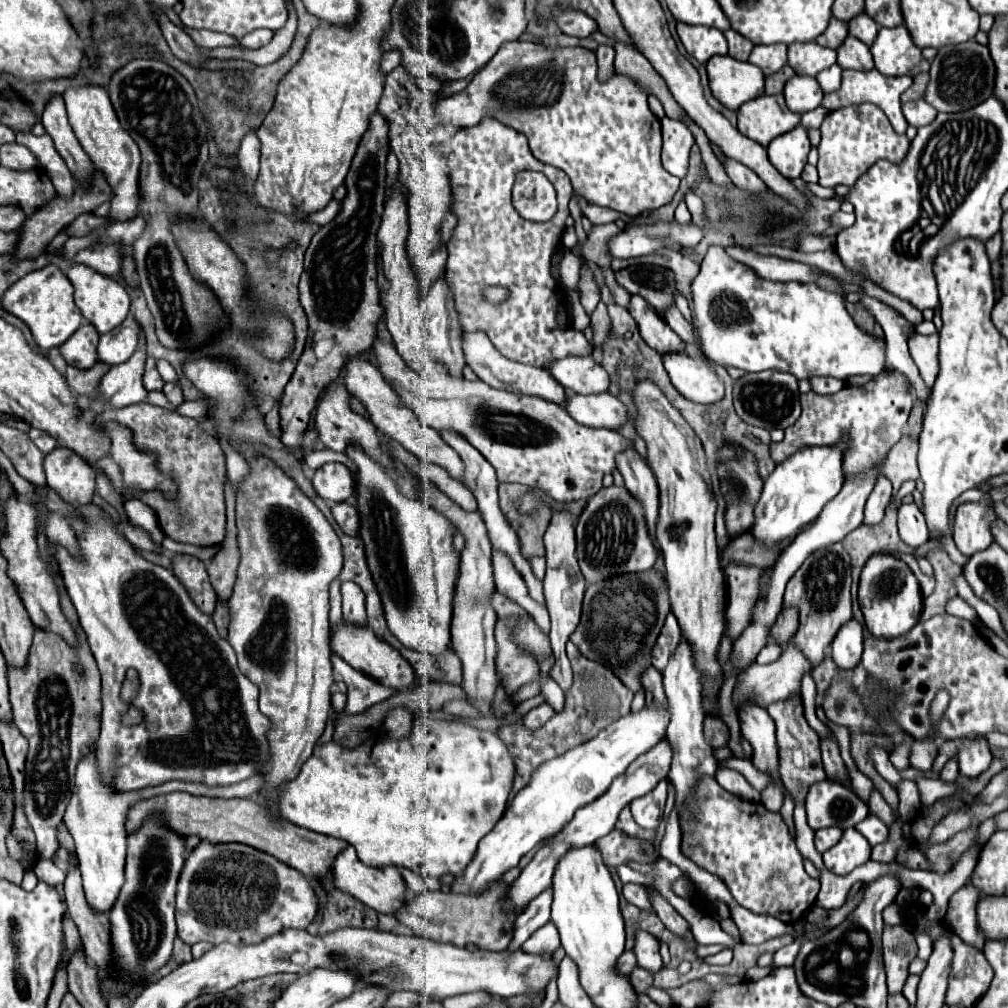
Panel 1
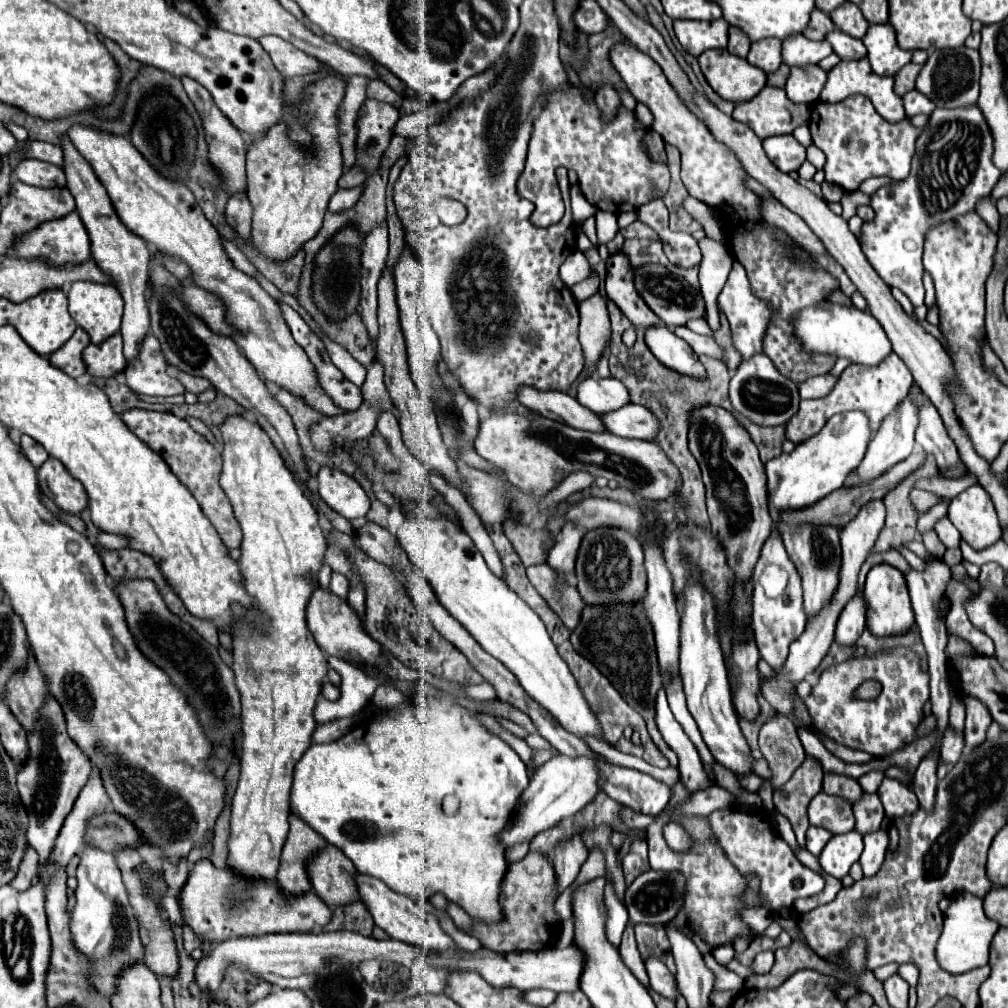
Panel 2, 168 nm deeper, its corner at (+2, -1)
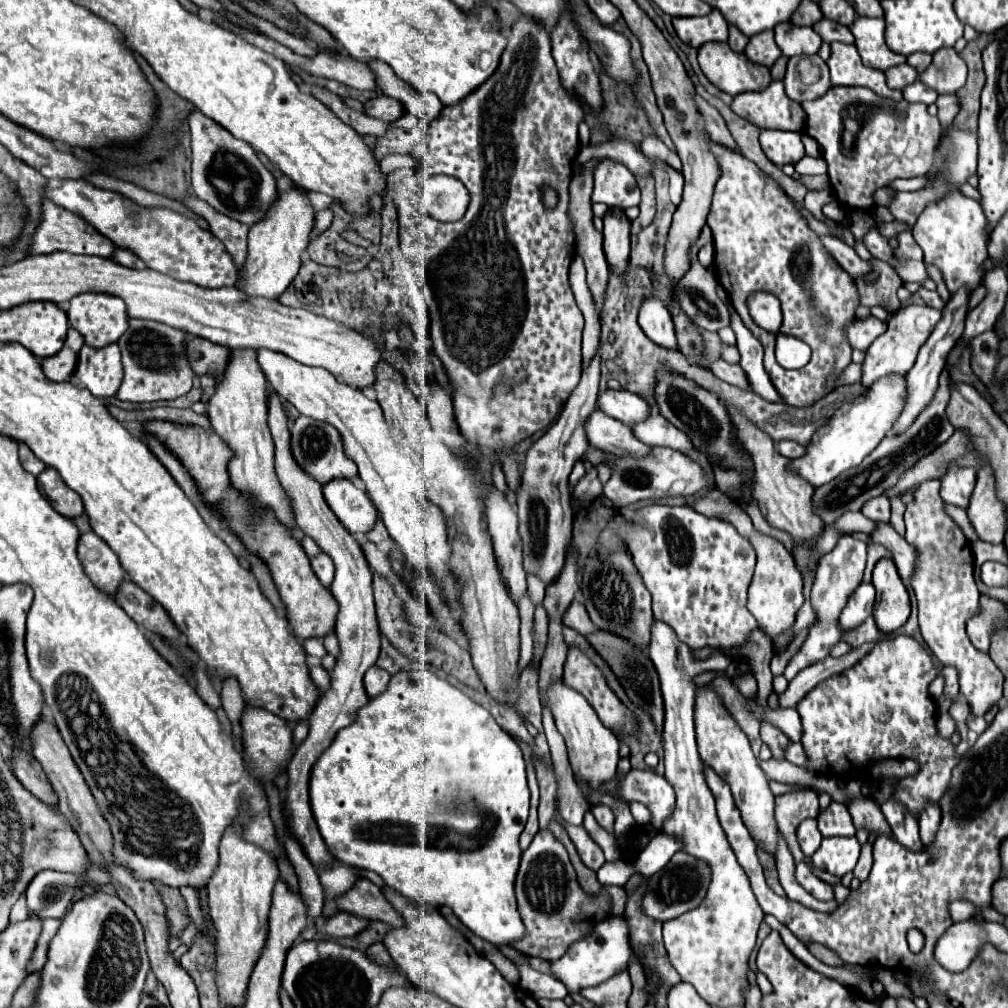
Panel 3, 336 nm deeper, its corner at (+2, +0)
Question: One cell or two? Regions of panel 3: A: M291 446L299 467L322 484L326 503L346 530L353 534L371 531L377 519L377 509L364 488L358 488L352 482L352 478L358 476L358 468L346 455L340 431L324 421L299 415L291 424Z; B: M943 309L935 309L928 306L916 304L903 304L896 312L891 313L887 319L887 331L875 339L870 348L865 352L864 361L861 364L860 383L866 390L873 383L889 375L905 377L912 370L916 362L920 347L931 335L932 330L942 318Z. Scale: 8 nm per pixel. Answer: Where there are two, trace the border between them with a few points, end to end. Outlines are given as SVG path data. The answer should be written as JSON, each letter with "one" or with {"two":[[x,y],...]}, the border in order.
{"A":{"two":[[351,480],[345,477],[331,478],[322,484]]},"B":"one"}

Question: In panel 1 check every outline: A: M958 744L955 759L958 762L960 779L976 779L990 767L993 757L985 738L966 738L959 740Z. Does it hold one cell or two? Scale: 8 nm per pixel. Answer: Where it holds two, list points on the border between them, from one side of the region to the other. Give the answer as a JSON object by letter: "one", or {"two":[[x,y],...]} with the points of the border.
{"A":"one"}

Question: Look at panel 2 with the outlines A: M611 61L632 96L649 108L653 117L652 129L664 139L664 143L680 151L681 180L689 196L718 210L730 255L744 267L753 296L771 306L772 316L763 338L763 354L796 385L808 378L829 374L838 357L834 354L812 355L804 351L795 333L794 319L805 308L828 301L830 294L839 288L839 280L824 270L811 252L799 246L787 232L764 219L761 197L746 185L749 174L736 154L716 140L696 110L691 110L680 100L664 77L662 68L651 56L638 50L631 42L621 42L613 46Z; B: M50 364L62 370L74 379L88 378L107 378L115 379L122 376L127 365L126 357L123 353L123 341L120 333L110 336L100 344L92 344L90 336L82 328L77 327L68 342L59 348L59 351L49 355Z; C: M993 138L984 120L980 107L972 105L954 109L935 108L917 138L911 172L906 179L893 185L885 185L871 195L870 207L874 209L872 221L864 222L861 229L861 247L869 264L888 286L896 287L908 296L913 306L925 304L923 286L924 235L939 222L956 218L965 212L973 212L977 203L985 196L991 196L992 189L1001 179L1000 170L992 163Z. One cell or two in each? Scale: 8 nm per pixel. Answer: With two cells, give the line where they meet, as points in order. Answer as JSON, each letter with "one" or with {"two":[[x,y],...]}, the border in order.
{"A":"one","B":{"two":[[90,342],[81,352],[81,359],[87,375]]},"C":"one"}

